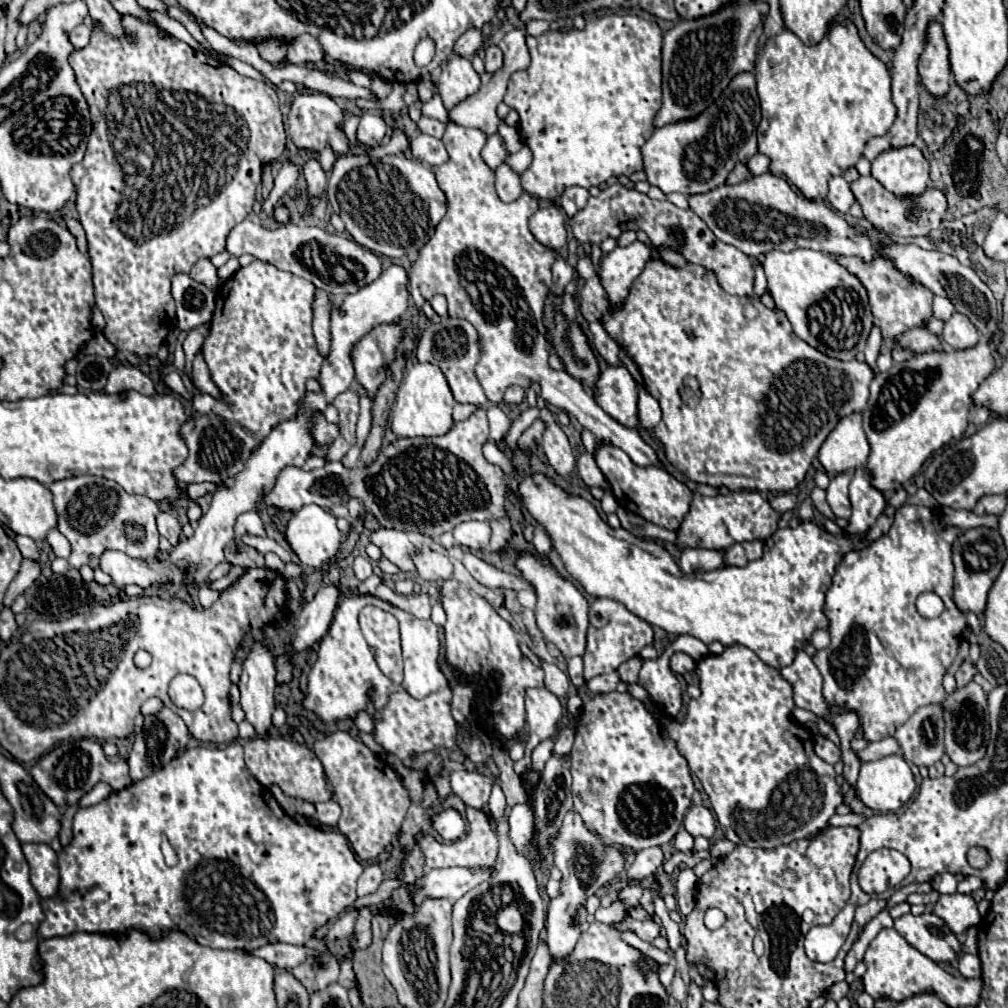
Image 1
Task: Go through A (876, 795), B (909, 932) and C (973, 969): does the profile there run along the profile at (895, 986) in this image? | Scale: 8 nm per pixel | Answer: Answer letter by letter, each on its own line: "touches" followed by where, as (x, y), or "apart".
A: apart
B: touches (916, 948)
C: touches (968, 977)

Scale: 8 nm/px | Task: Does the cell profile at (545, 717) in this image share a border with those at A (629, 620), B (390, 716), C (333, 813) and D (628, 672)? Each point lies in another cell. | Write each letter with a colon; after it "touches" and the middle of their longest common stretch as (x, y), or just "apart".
A: apart
B: apart
C: apart
D: apart

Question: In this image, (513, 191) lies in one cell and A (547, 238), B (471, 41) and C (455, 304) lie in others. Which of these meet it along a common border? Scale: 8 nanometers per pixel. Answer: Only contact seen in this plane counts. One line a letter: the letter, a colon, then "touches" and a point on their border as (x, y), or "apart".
A: apart
B: apart
C: touches (499, 196)

